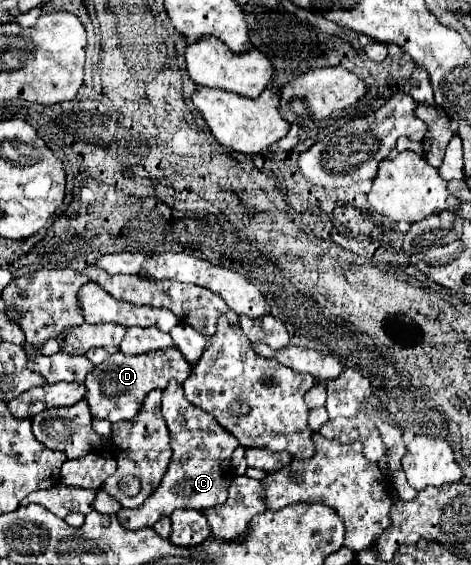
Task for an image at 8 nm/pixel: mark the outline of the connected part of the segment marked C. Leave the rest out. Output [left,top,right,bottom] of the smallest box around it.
[117,379,239,531]

